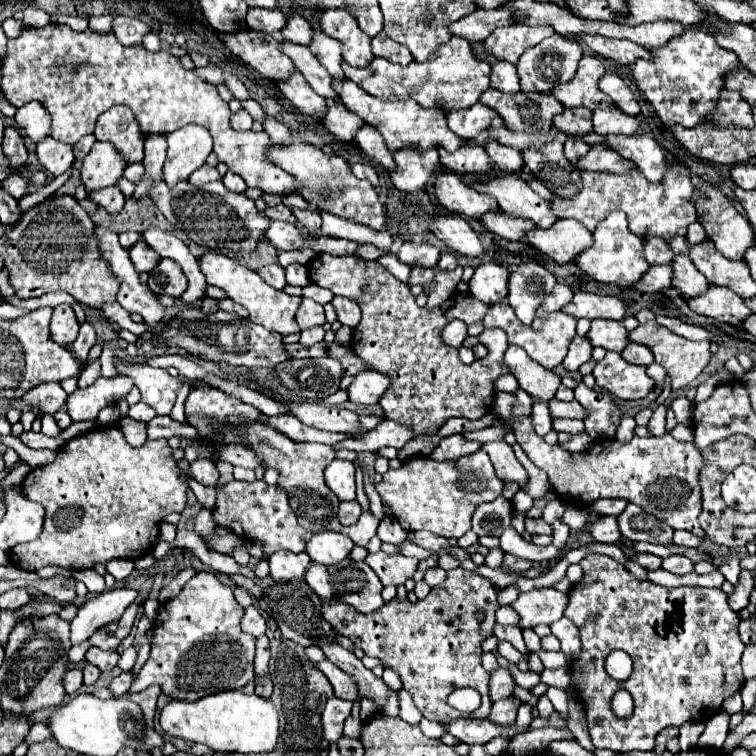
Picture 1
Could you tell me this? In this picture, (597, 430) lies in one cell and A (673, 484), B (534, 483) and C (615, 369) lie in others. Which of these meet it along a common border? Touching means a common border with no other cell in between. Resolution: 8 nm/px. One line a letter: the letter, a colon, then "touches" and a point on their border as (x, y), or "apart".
A: touches (603, 438)
B: apart
C: touches (608, 394)

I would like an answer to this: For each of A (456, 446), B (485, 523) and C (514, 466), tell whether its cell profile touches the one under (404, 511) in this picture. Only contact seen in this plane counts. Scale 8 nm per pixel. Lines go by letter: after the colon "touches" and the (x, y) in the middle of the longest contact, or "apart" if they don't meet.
A: touches (454, 459)
B: touches (475, 508)
C: touches (492, 465)

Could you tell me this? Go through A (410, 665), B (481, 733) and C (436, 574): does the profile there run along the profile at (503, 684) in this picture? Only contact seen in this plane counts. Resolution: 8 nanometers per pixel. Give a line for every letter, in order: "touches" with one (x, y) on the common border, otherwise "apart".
A: touches (489, 688)
B: apart
C: apart

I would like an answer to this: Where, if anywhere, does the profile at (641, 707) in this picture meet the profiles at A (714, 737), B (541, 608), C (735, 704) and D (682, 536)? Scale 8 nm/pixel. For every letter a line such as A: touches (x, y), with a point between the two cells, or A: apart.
A: touches (713, 715)
B: touches (567, 605)
C: touches (727, 697)
D: apart

